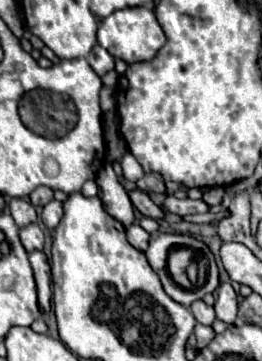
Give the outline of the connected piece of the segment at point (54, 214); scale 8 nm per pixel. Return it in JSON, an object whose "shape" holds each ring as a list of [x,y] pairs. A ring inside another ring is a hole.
{"shape":[[[52,200],[52,202],[48,202],[48,204],[44,206],[42,220],[44,220],[44,224],[46,224],[48,230],[54,230],[54,228],[60,224],[62,216],[64,216],[64,206],[62,206],[62,202]]]}

